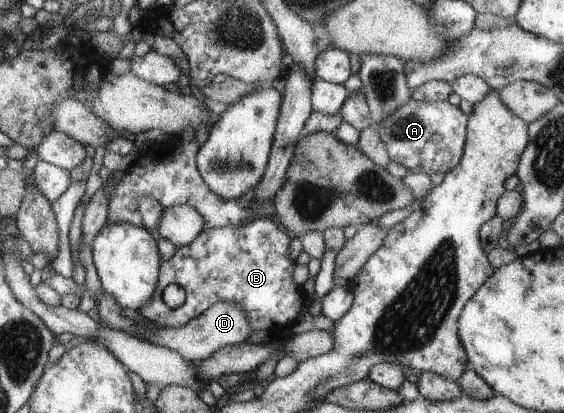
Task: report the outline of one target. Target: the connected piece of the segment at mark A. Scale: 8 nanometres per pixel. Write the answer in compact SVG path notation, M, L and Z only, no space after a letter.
M412 97L378 125L378 134L387 148L390 161L401 163L409 174L431 177L441 172L445 175L460 164L466 144L466 127L469 116L449 100L417 101Z

